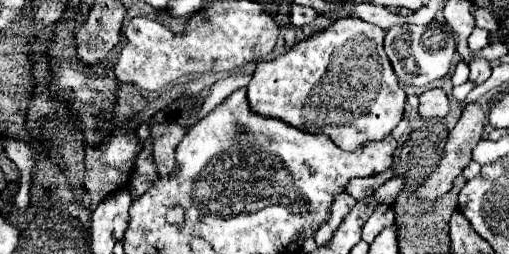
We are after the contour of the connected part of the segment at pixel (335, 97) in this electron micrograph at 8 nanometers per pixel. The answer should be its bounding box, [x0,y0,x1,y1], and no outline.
[247,19,407,151]

